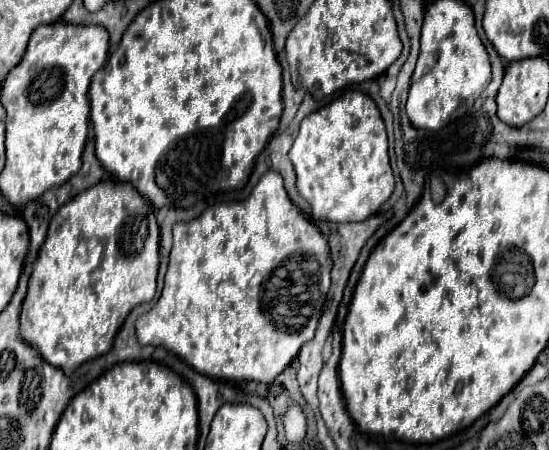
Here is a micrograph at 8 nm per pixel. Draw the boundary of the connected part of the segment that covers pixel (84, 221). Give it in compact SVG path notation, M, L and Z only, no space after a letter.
M117 180L99 182L63 204L49 222L47 238L39 250L29 278L27 296L21 306L21 336L39 356L73 374L83 362L95 360L111 350L119 324L141 302L155 294L159 270L159 226L151 204L131 184Z

